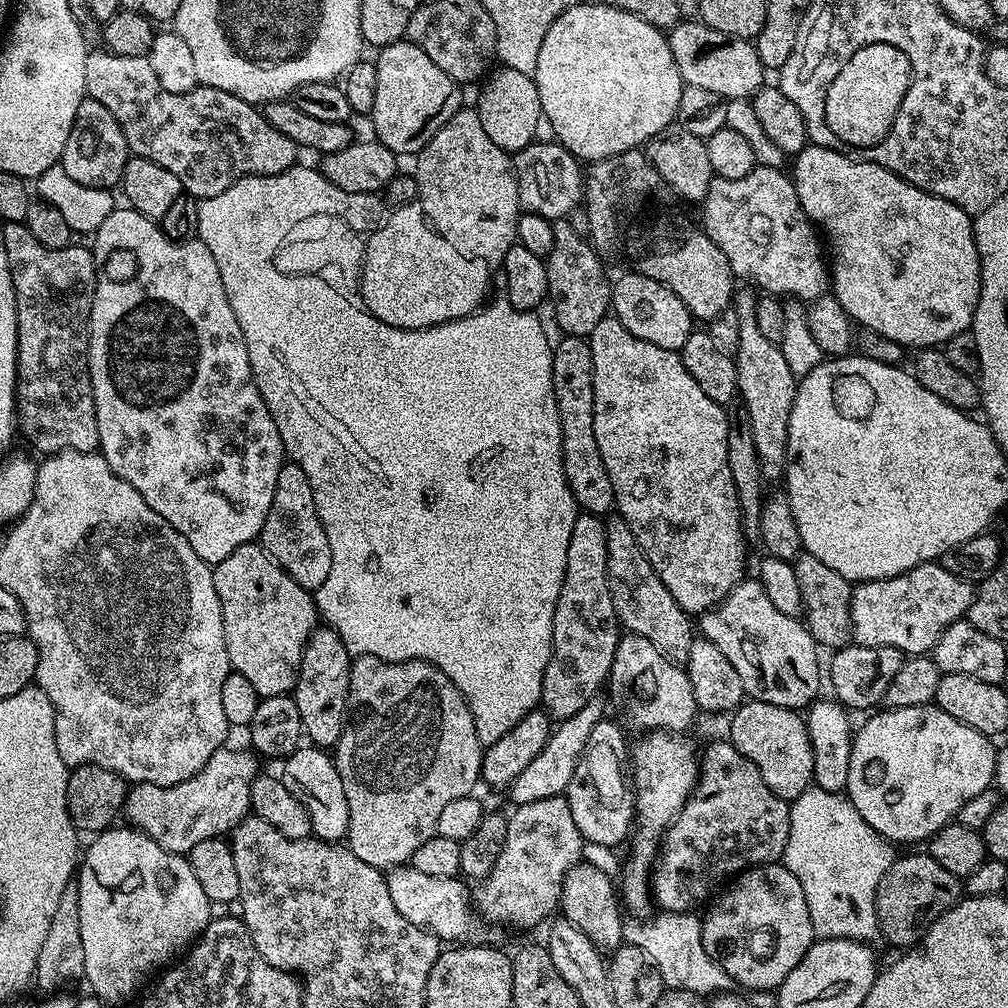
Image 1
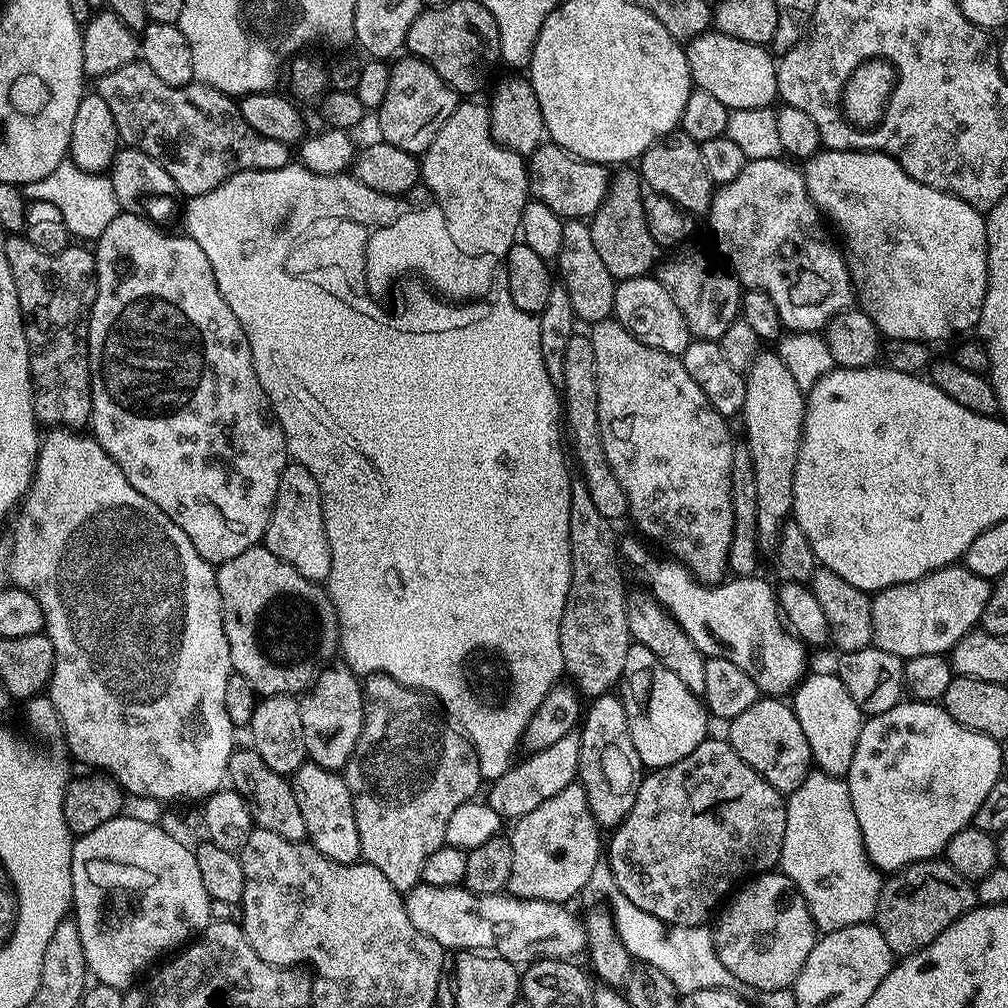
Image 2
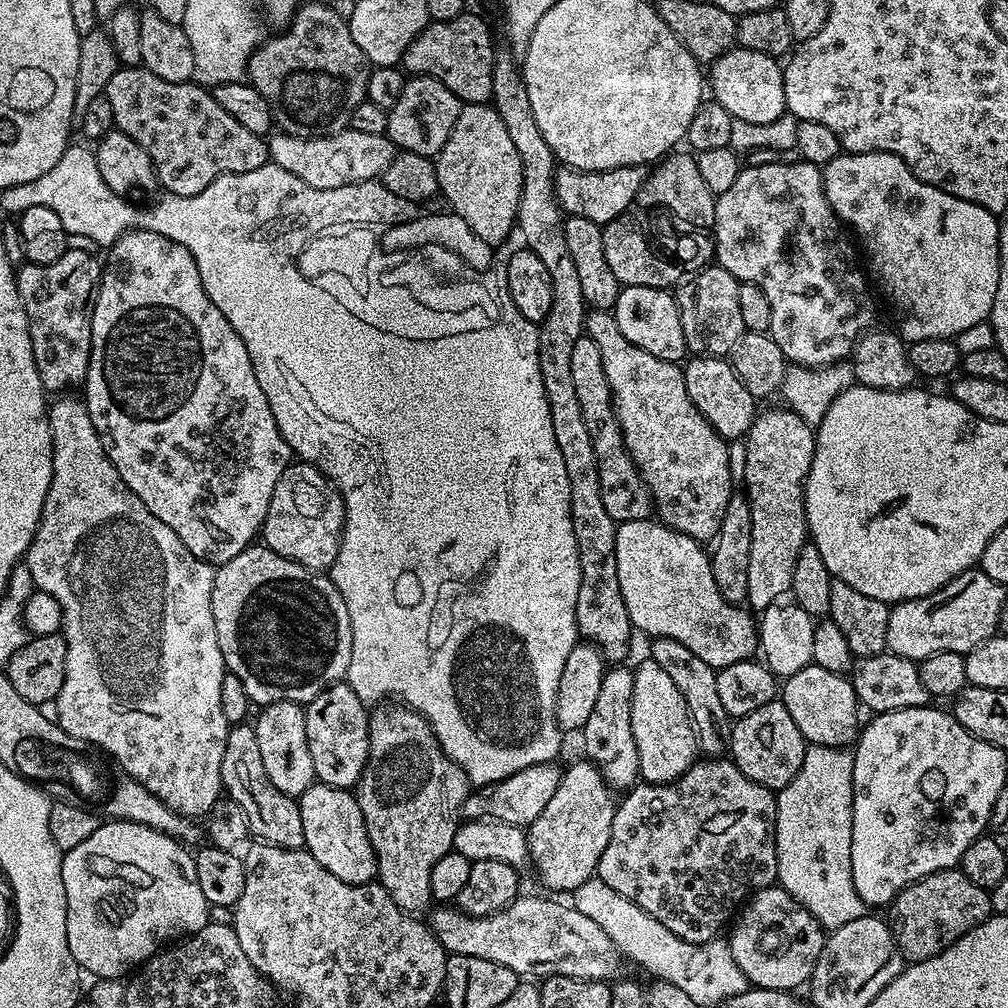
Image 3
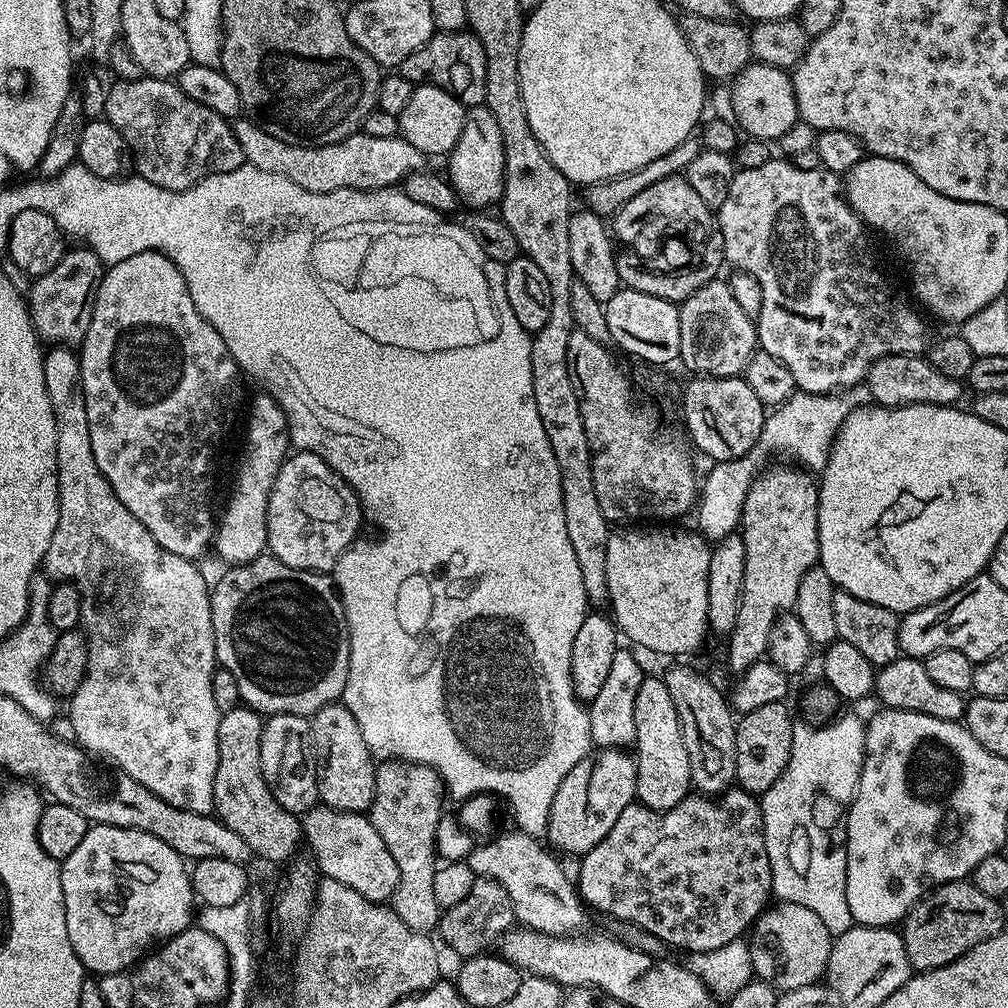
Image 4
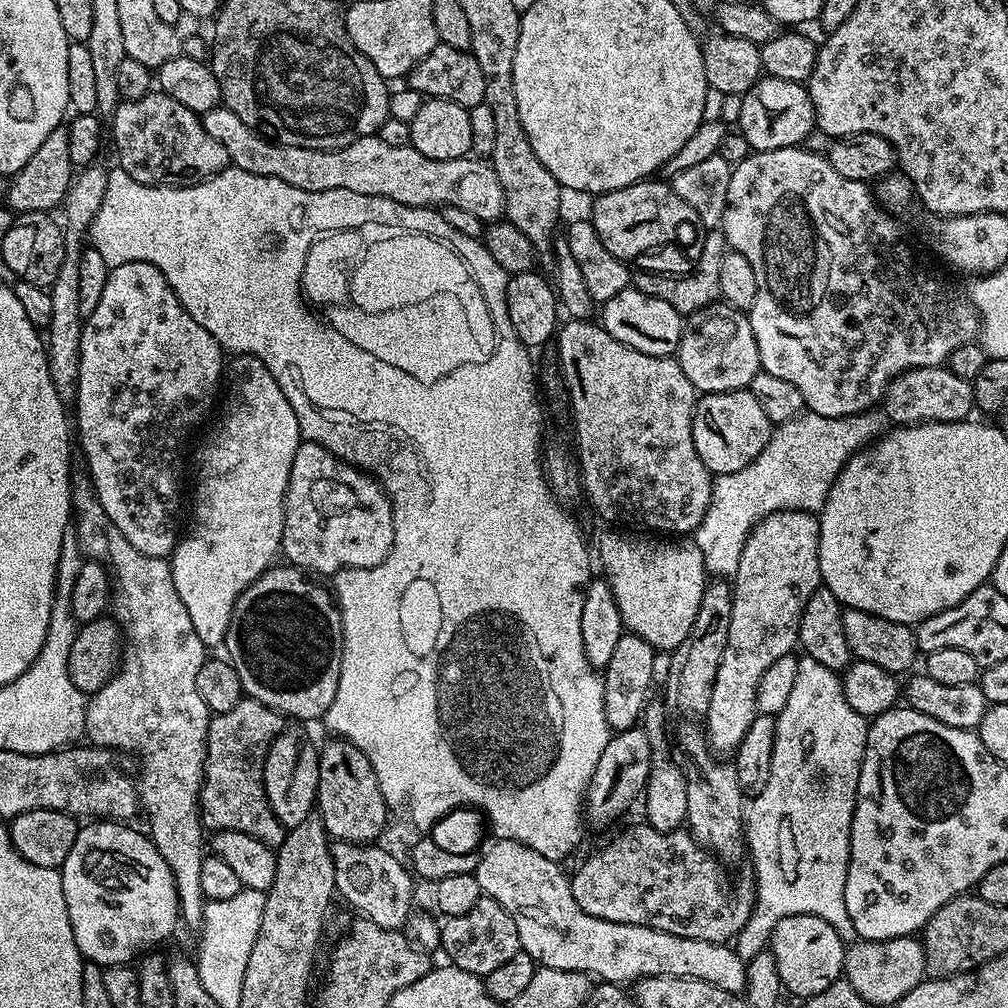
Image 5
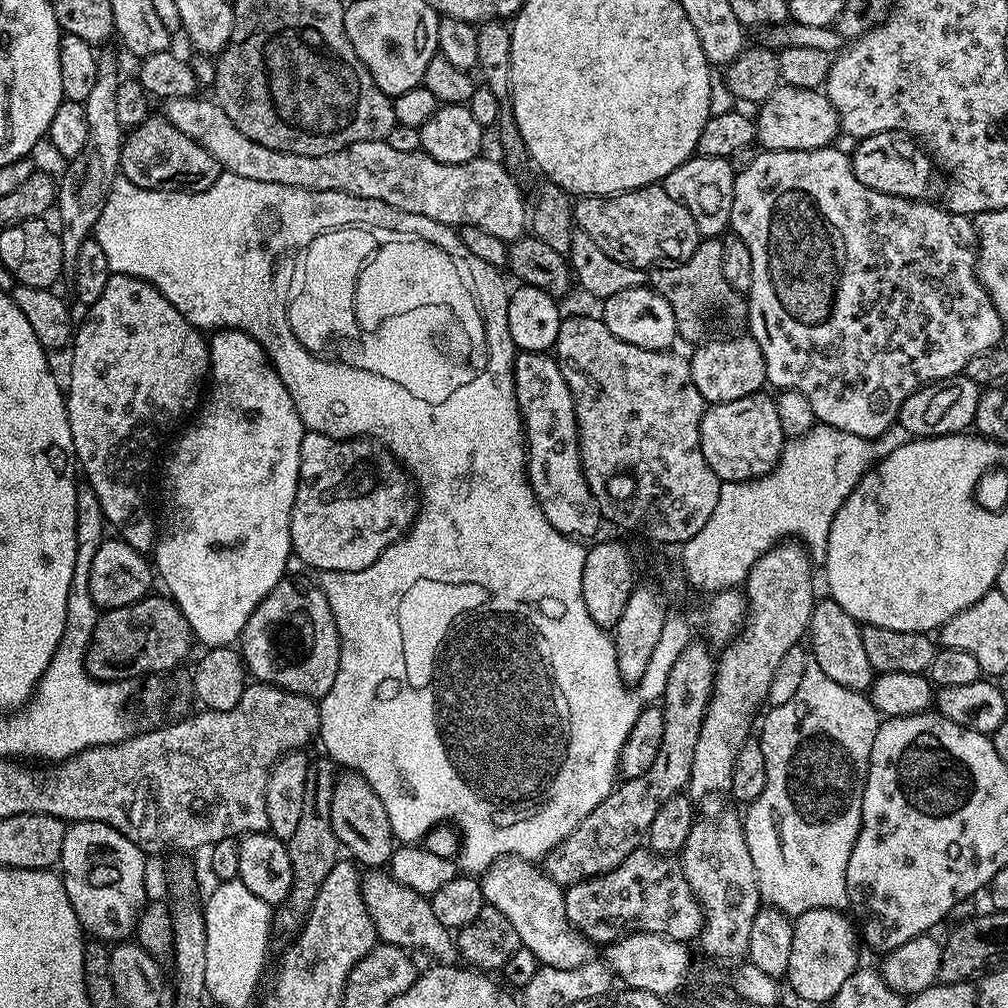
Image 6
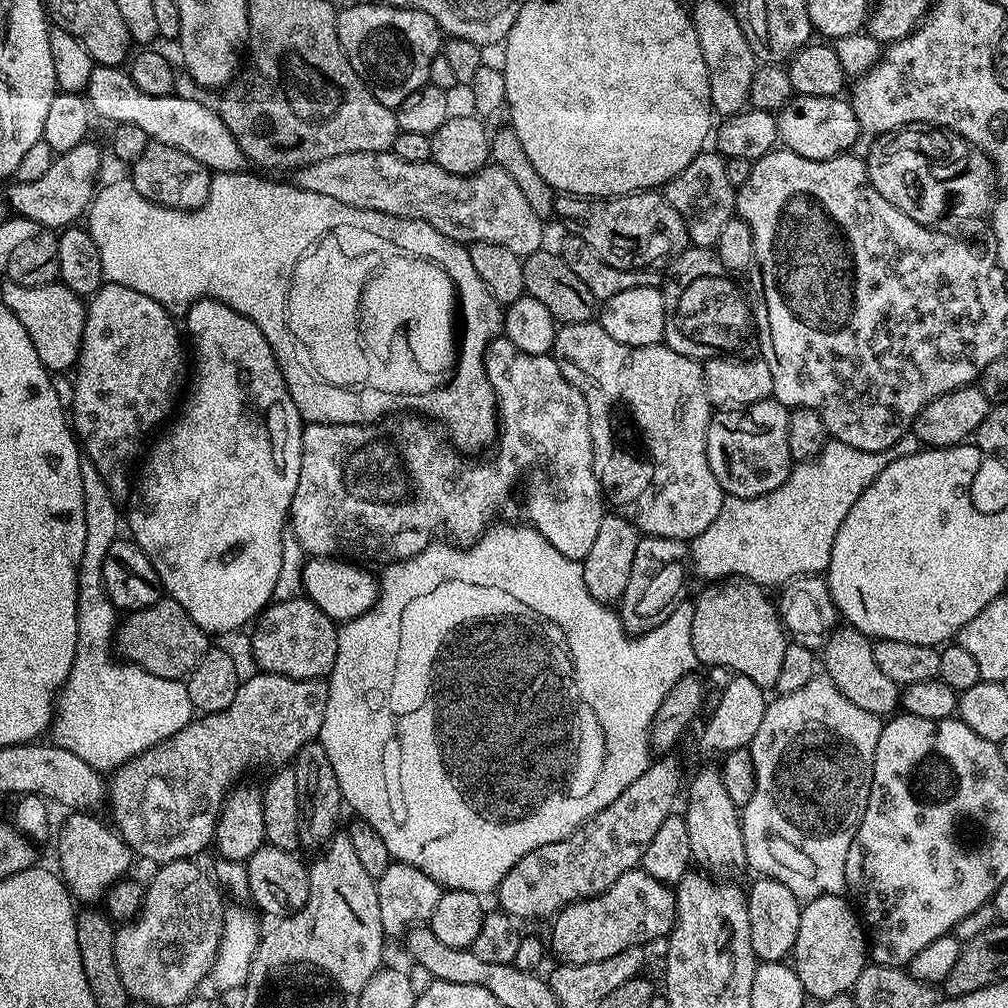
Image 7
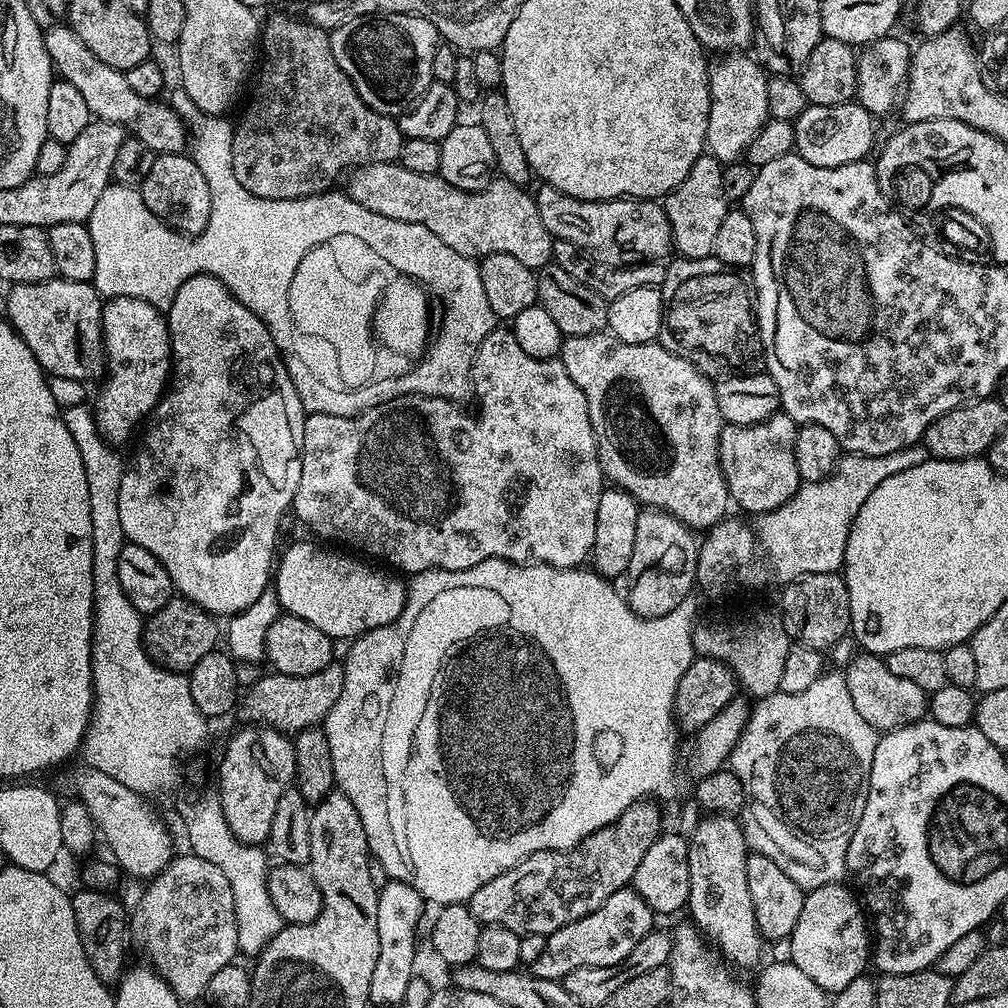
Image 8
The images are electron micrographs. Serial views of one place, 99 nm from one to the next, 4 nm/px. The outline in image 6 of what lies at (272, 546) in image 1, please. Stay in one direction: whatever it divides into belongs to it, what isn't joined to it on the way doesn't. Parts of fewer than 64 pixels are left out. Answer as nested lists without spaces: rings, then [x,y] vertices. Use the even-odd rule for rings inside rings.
[[[305,431],[300,447],[300,473],[298,474],[298,486],[296,497],[292,507],[292,521],[290,522],[290,534],[292,535],[292,551],[294,556],[302,561],[309,569],[316,568],[317,573],[322,572],[357,572],[375,562],[389,546],[399,540],[408,531],[413,520],[416,519],[418,511],[418,493],[400,461],[388,451],[382,444],[367,438],[354,440],[335,440],[326,434]]]

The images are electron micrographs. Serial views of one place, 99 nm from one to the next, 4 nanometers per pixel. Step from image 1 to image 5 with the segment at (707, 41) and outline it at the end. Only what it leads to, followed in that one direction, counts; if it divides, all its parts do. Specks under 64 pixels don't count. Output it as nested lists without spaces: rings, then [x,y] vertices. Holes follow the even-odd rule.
[[[764,74],[748,92],[739,97],[740,125],[738,131],[746,138],[752,152],[765,152],[779,148],[803,145],[805,138],[816,128],[814,106],[804,84],[785,82]]]

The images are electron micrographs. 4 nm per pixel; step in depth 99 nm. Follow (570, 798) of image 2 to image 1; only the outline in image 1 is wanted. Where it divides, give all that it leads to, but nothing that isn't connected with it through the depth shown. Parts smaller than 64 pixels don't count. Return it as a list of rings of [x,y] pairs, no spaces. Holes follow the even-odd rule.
[[[563,795],[542,798],[542,802],[521,804],[515,811],[516,813],[508,816],[506,846],[502,846],[502,854],[498,854],[494,870],[490,870],[488,877],[475,885],[474,908],[492,924],[513,924],[516,928],[532,928],[535,924],[543,925],[553,915],[551,912],[555,913],[559,909],[564,879],[581,863],[580,851],[586,848],[586,841],[580,835],[578,826],[574,826],[574,814],[570,814],[570,806]]]

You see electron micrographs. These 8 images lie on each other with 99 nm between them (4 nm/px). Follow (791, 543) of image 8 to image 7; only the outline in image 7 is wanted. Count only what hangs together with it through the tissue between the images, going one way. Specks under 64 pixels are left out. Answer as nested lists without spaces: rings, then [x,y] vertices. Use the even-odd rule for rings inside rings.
[[[910,430],[894,446],[886,450],[871,452],[858,450],[854,446],[846,446],[846,442],[829,439],[824,449],[813,460],[801,460],[793,467],[792,472],[770,494],[762,494],[758,498],[727,497],[722,502],[722,510],[718,510],[718,518],[702,530],[690,542],[690,568],[704,579],[704,582],[721,581],[725,577],[744,577],[758,585],[783,586],[796,576],[815,576],[827,573],[830,562],[830,550],[834,550],[834,538],[838,538],[838,526],[842,526],[846,514],[850,514],[850,506],[862,498],[862,494],[894,462],[903,456],[921,451],[919,438]]]

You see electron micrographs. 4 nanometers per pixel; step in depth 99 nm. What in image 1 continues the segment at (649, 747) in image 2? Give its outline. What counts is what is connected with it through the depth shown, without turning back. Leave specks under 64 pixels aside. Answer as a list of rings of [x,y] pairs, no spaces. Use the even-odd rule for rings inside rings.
[[[633,632],[621,635],[616,653],[614,654],[614,666],[610,677],[610,689],[616,704],[632,719],[632,724],[640,730],[688,730],[698,717],[694,689],[690,686],[690,678],[687,671],[681,665],[670,662],[661,654],[652,643],[646,642]]]

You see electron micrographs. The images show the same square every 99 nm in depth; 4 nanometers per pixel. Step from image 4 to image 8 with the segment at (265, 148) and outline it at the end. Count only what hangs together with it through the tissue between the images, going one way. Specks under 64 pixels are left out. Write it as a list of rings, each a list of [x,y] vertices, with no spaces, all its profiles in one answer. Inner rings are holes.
[[[67,23],[55,24],[44,32],[44,46],[46,54],[52,59],[55,75],[59,79],[70,82],[82,93],[86,106],[90,106],[93,117],[97,120],[123,124],[130,130],[137,140],[146,142],[151,152],[184,152],[184,124],[180,116],[172,108],[160,104],[156,100],[147,100],[138,94],[126,83],[124,73],[114,70],[114,66],[106,66],[95,54],[90,54],[86,46],[82,46],[82,38],[74,34]],[[399,162],[353,168],[347,180],[346,195],[358,206],[366,206],[366,210],[386,218],[398,218],[398,222],[426,226],[430,234],[438,234],[450,250],[458,250],[463,256],[511,254],[522,266],[533,270],[552,260],[554,237],[542,226],[542,218],[538,218],[533,193],[509,180],[493,178],[481,192],[467,192],[450,186],[438,174],[414,174]]]

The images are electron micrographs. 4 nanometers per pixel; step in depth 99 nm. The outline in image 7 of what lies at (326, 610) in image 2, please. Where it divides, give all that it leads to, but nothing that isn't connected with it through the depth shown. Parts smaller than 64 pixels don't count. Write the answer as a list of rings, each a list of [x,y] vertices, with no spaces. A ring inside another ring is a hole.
[[[297,598],[269,603],[256,617],[252,630],[252,656],[256,659],[257,669],[289,676],[295,680],[319,680],[331,676],[334,658],[338,654],[338,628],[313,600]]]

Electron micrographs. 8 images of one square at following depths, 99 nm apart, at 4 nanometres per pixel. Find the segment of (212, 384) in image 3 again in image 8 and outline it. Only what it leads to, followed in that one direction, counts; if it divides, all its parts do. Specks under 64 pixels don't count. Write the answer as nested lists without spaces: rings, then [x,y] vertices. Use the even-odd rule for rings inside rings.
[[[116,296],[109,299],[101,310],[101,334],[103,336],[103,350],[106,361],[106,375],[104,385],[96,396],[96,405],[91,405],[93,418],[96,420],[97,430],[104,440],[112,446],[121,446],[132,436],[132,431],[145,418],[151,417],[156,403],[164,395],[172,370],[172,343],[168,333],[168,322],[163,311],[155,308],[150,302],[140,301],[138,298]]]

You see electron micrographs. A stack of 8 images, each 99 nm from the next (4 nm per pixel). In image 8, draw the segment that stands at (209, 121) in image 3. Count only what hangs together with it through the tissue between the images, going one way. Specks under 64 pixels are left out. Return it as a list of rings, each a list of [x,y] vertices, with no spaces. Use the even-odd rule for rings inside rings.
[[[184,152],[157,154],[150,174],[146,174],[138,189],[150,212],[169,228],[193,237],[206,230],[210,222],[210,186],[206,186],[206,174],[202,174],[191,155]]]

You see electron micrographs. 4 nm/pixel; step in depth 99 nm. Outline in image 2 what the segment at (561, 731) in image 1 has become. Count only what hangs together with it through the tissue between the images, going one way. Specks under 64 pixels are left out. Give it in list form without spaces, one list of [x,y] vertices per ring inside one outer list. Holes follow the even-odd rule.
[[[579,731],[566,734],[554,746],[546,746],[546,750],[533,752],[519,764],[513,763],[506,774],[491,781],[492,793],[486,796],[487,803],[505,821],[515,822],[520,820],[530,810],[538,810],[546,798],[554,798],[566,786],[572,784],[580,771],[580,733]]]

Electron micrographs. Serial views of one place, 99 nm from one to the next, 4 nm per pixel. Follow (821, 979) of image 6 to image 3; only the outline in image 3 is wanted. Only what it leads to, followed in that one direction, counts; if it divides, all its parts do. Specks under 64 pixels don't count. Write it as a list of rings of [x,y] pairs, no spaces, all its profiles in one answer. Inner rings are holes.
[[[779,886],[759,888],[752,893],[739,909],[731,925],[731,932],[732,937],[727,937],[726,940],[730,946],[730,954],[734,954],[734,962],[738,962],[742,974],[746,974],[749,985],[783,992],[792,992],[803,984],[805,987],[811,981],[818,954],[822,954],[822,946],[826,939],[825,929],[821,928],[820,923],[785,888]]]

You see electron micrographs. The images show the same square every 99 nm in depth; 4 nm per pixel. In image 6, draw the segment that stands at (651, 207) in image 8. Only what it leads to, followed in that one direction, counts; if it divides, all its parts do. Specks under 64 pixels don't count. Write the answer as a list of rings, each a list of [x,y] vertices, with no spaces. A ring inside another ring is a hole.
[[[663,186],[635,188],[632,192],[617,192],[615,196],[581,196],[575,201],[572,218],[579,231],[590,234],[602,254],[610,254],[614,262],[626,262],[635,268],[647,269],[657,262],[686,262],[702,239],[698,226],[694,226],[694,218],[690,218],[690,210],[678,206]]]

